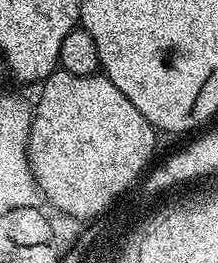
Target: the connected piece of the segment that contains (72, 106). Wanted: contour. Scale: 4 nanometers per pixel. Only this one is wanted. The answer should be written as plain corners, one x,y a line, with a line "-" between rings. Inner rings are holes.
55,70
41,85
42,93
38,96
38,104
33,105
34,121
30,127
30,137
26,153
30,159
30,169
38,183
39,193
47,195
54,204
62,204
66,212
78,212
78,216
86,216
86,212
98,212
106,200
110,200
122,189
122,183
130,180
130,175
141,177
147,171
150,159
154,156
154,136
156,130
112,86
105,74
81,76

